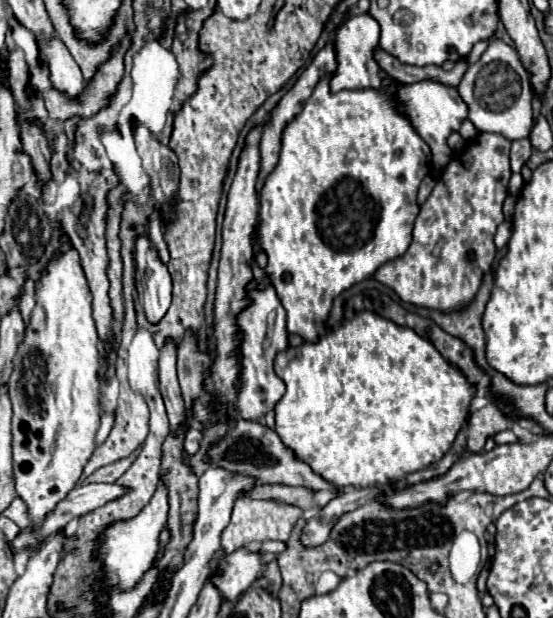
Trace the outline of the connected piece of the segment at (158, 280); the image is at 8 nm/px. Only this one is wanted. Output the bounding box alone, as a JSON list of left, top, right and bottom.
[136,235,172,325]

